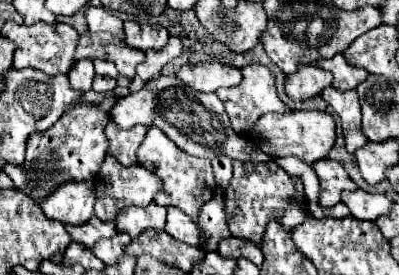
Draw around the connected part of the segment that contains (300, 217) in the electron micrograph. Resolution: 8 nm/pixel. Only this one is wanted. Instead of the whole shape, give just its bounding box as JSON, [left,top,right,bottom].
[225,161,309,245]

